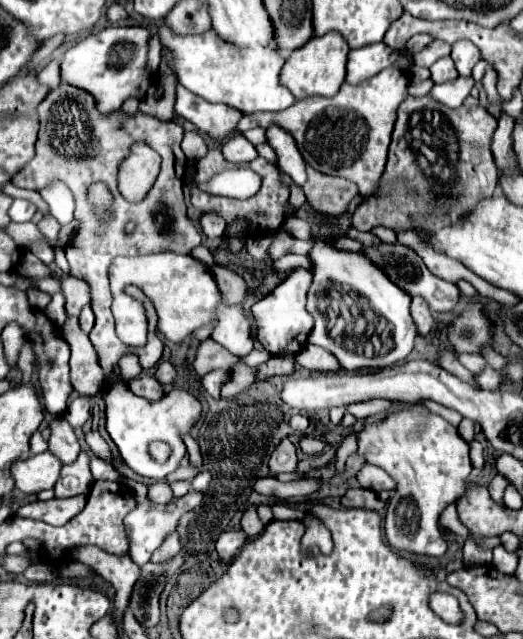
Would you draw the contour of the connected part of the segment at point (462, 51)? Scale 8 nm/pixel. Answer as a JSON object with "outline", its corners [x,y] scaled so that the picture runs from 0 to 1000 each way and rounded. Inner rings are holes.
{"outline":[[[878,63],[866,69],[862,91],[870,94],[878,119],[901,119],[901,110],[920,94],[920,85],[916,85],[916,75],[908,69],[901,69],[893,63]]]}

